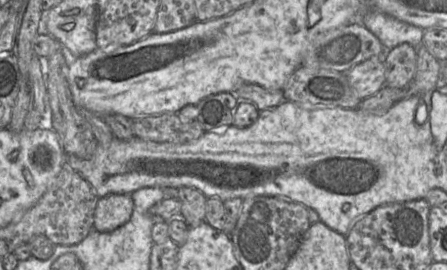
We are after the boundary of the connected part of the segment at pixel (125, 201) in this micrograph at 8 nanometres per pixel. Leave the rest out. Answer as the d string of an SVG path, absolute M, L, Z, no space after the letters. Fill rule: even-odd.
M109 194L100 197L95 209L93 229L112 232L126 224L133 213L134 202L128 194Z

